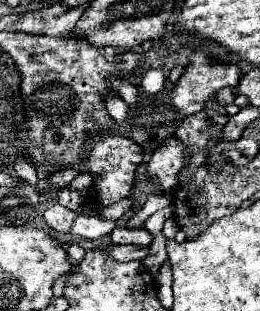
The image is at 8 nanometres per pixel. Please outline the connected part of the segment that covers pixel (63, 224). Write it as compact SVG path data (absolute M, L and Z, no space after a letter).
M54 204L44 212L44 220L46 220L48 228L52 228L56 232L70 232L74 216L76 216L76 212L68 210L68 208L60 206L60 204Z

